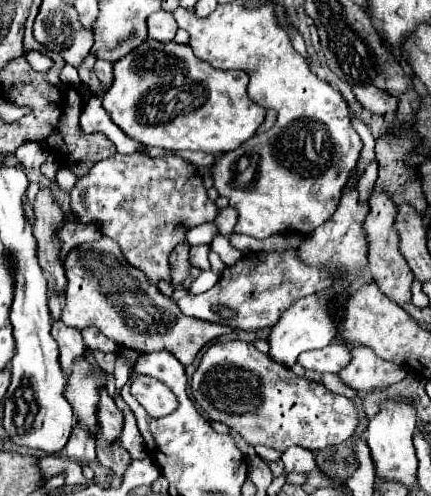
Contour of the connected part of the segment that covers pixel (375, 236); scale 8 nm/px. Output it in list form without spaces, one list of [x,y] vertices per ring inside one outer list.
[[[373,189],[371,195],[371,209],[367,213],[365,225],[363,225],[363,233],[367,237],[367,259],[369,259],[369,269],[373,279],[377,281],[379,289],[397,305],[407,305],[411,303],[411,283],[413,283],[413,273],[409,269],[409,265],[405,263],[403,255],[399,253],[399,239],[397,239],[397,231],[393,231],[393,221],[397,215],[395,205],[391,203],[391,199],[385,193],[377,193]]]

